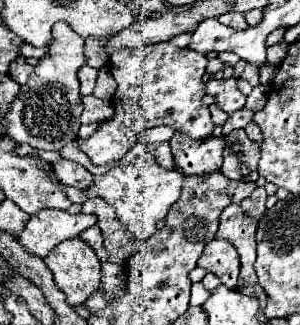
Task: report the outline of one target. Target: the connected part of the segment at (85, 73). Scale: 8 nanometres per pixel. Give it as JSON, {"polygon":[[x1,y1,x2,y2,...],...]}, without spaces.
{"polygon":[[86,64,78,70,80,94,82,94,82,96,92,94,92,90,94,90,94,82,96,82,96,74,98,74,98,70,96,70,96,68,90,68,90,66,86,66]]}

